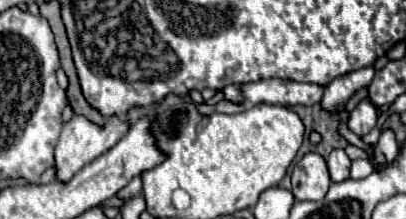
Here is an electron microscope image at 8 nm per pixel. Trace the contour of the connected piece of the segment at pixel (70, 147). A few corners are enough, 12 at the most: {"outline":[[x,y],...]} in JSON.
{"outline":[[84,116],[64,124],[54,154],[56,180],[66,184],[106,154],[124,134],[122,118],[104,128]]}

